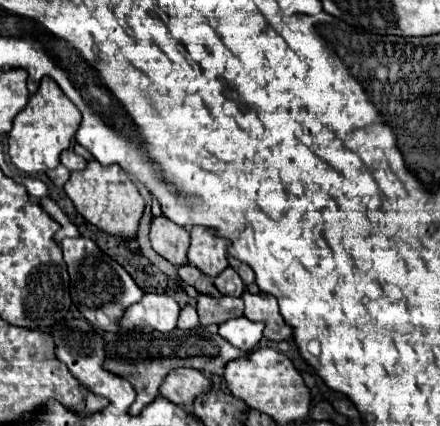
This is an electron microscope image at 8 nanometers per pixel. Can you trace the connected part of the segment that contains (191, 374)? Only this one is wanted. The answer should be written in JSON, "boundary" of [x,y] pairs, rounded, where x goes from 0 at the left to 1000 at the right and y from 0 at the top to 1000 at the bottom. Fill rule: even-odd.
{"boundary":[[[395,866],[386,880],[377,880],[368,908],[364,908],[364,932],[382,937],[386,946],[405,951],[436,951],[441,937],[482,908],[477,890],[468,890],[455,871],[445,866]]]}

